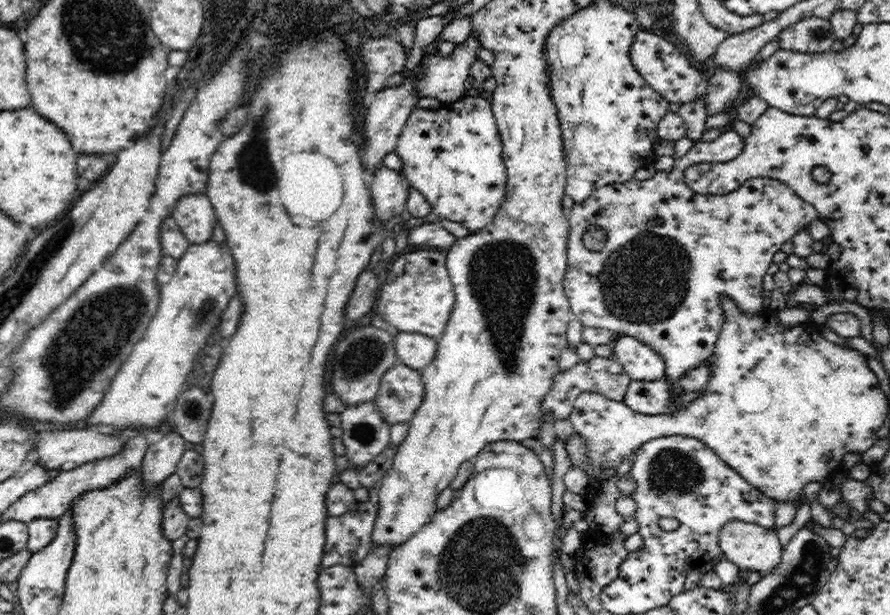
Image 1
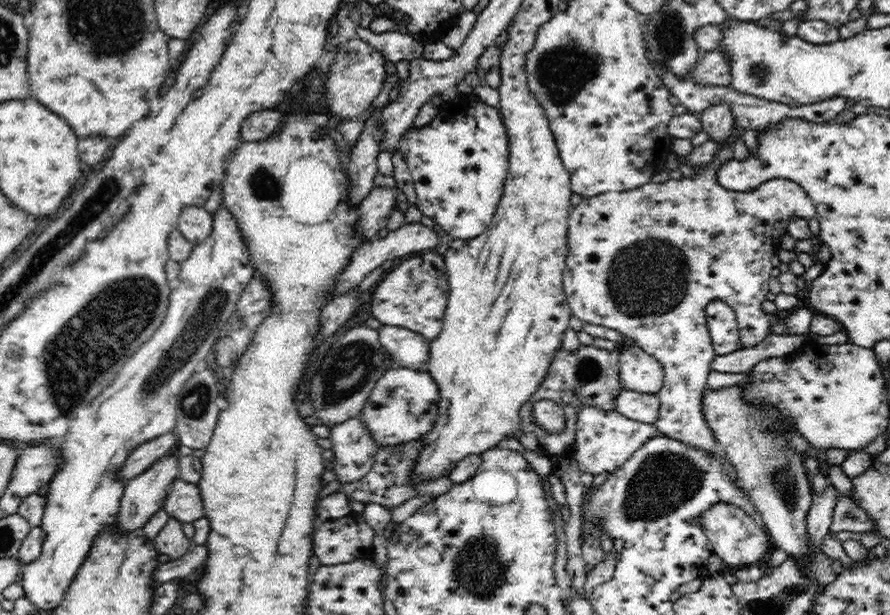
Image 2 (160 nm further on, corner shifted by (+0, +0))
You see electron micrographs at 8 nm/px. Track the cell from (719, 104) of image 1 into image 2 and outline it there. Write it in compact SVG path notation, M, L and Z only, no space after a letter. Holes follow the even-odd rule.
M719 104L710 107L699 115L703 122L703 130L708 133L708 140L718 144L719 147L726 146L726 142L732 136L732 111L728 105Z

